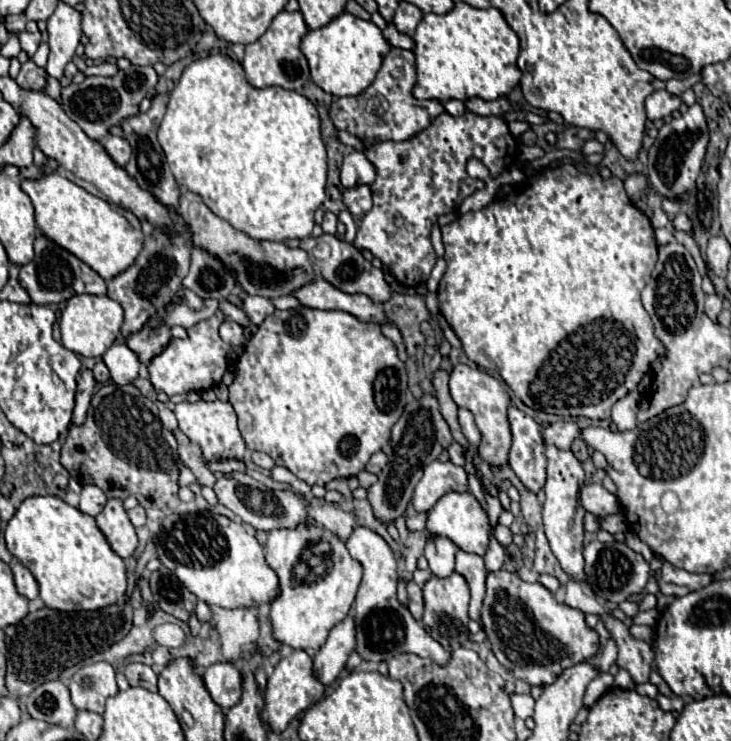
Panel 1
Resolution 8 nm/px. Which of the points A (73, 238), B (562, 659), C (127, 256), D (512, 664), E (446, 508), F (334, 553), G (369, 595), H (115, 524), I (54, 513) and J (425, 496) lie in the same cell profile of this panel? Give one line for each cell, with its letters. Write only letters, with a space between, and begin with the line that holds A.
A C
B D
E
F
G
H
I
J

